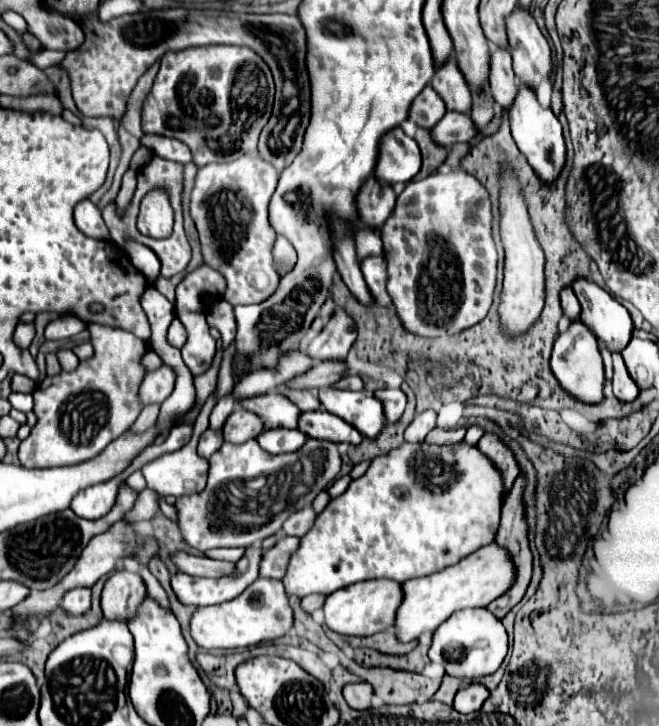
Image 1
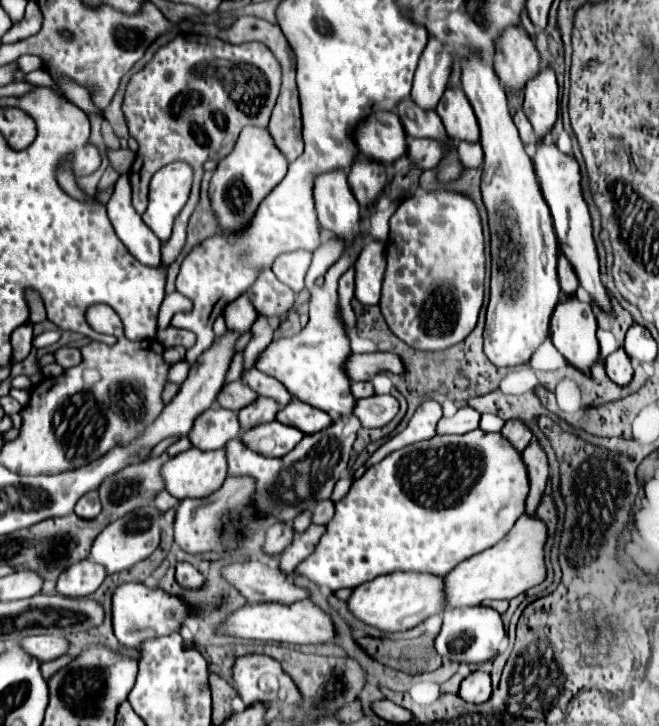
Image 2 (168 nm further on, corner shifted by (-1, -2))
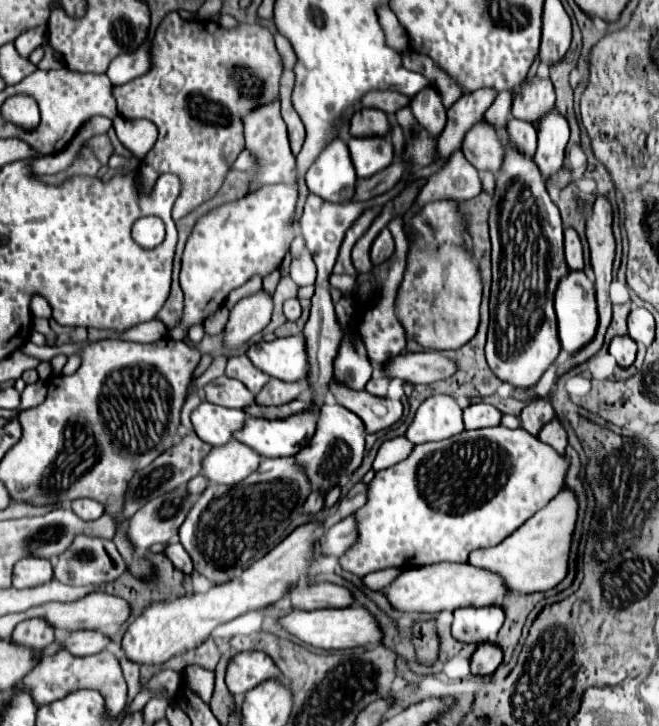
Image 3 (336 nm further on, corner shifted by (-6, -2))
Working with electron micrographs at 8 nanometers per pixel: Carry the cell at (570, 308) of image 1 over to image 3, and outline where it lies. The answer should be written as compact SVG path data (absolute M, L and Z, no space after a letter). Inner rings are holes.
M573 228L565 230L565 258L571 272L583 270L583 246Z

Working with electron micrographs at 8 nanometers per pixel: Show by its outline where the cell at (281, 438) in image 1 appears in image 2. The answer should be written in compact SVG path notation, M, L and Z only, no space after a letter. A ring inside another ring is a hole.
M272 420L242 432L240 440L262 456L286 456L302 436L304 434L298 432L298 428L288 428L286 424Z

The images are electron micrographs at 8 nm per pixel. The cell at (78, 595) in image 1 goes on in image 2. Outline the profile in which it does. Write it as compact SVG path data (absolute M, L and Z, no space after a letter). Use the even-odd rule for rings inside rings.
M88 556L86 560L72 564L70 568L66 568L66 572L62 572L62 576L58 576L56 590L68 598L84 598L98 590L104 578L106 568L102 568L102 564L94 564L94 560L90 560Z

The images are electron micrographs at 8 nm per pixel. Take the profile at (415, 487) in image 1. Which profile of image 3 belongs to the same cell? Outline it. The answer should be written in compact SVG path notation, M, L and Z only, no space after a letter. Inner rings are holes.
M495 426L465 430L443 442L417 444L405 460L377 472L369 482L367 502L353 514L357 540L339 558L339 564L345 572L363 578L385 568L407 570L439 562L467 562L473 550L497 546L557 496L563 488L565 472L567 460L539 438L529 436L523 428L509 430Z

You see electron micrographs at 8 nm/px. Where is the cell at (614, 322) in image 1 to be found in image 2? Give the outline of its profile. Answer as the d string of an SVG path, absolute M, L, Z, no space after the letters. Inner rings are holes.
M550 140L536 144L536 154L534 154L532 160L534 160L534 166L536 166L536 174L538 174L538 182L542 186L544 200L548 202L552 218L554 218L554 228L556 228L556 236L558 236L558 242L560 242L560 250L566 254L566 258L574 266L574 272L576 272L580 284L590 294L590 298L600 308L610 310L606 288L600 282L598 254L596 254L596 244L594 244L594 238L592 238L592 218L590 218L590 212L588 212L588 204L584 202L582 184L580 184L582 178L580 178L578 164L570 156L562 154L558 150L558 146Z

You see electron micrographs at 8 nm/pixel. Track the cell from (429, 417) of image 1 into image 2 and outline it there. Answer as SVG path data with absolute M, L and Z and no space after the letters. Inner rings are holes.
M424 400L420 404L420 408L414 412L412 420L408 422L408 426L396 434L394 438L386 440L366 462L366 466L372 466L376 462L380 462L386 454L400 450L402 446L420 442L420 440L430 440L436 434L436 424L442 418L442 406L436 400Z

